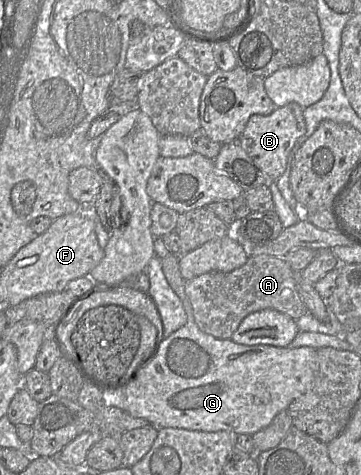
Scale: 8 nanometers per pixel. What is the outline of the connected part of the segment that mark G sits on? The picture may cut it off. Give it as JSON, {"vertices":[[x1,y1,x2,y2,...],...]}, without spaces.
{"vertices":[[170,253,164,257,162,269,183,303,187,323,162,340,154,357,121,389,103,394,103,405,146,419,160,429,254,435,309,389,317,371,317,349,242,345,202,332,195,324,192,306,185,293,186,280,180,273,179,256]]}

